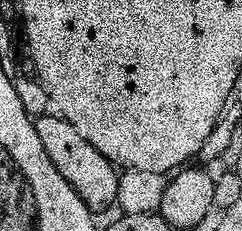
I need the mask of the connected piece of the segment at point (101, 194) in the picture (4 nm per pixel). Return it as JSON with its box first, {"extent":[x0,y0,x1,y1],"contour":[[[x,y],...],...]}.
{"extent":[35,114,121,213],"contour":[[[59,114],[39,116],[35,125],[38,138],[41,139],[50,161],[54,161],[54,169],[58,169],[58,173],[66,177],[70,189],[74,189],[74,193],[78,193],[78,197],[86,201],[90,210],[93,213],[101,213],[100,211],[106,210],[107,207],[115,208],[121,176],[118,168],[109,159],[102,157],[102,153],[98,153],[98,149],[94,149],[94,145],[90,145],[90,141],[86,141],[86,137],[82,137],[82,133],[78,133],[74,125],[61,119]]]}

